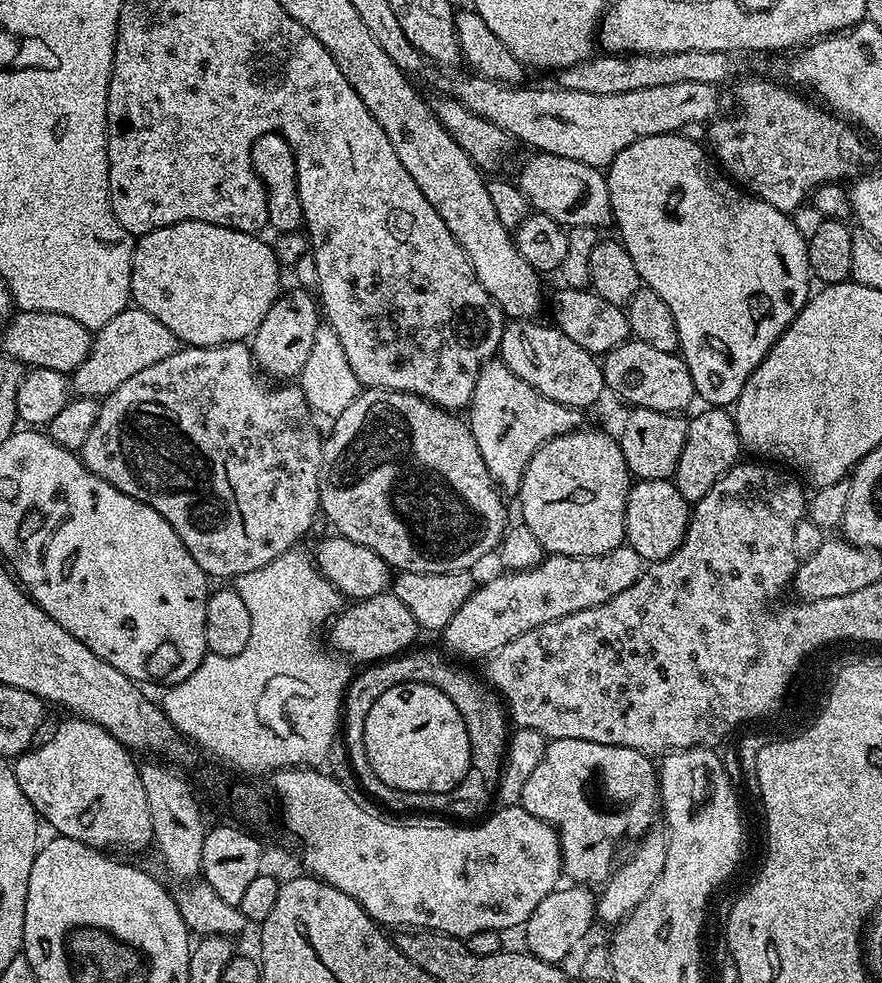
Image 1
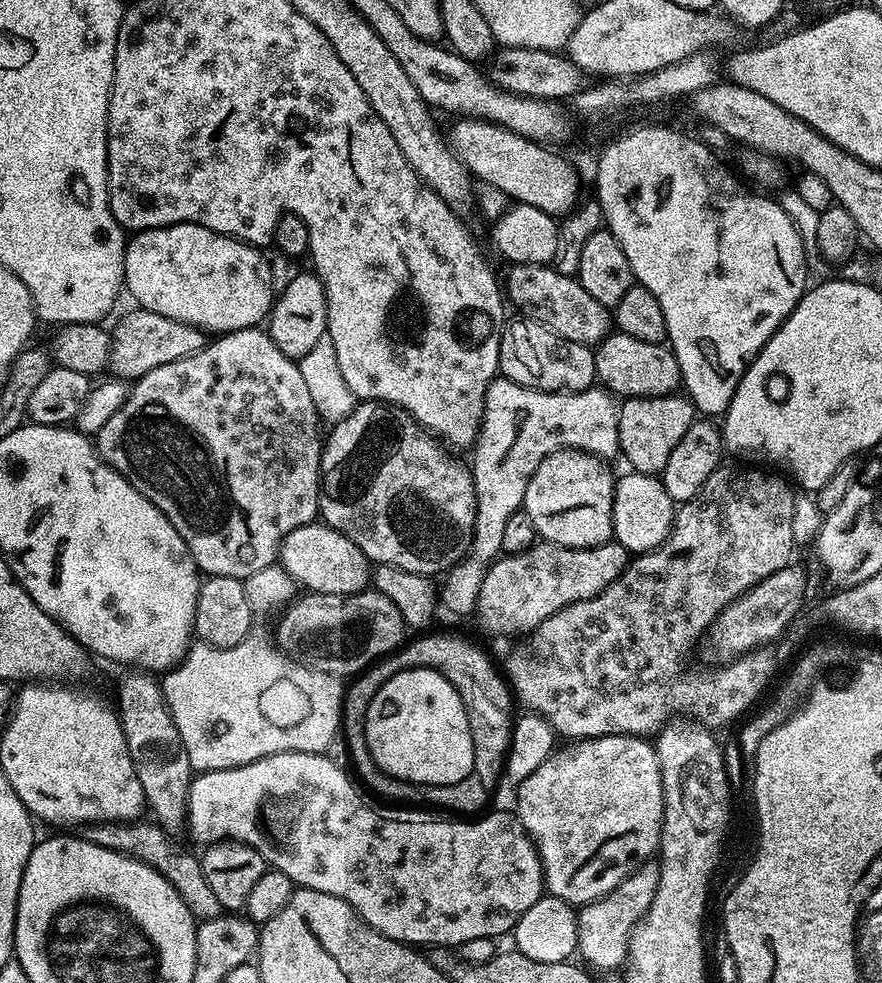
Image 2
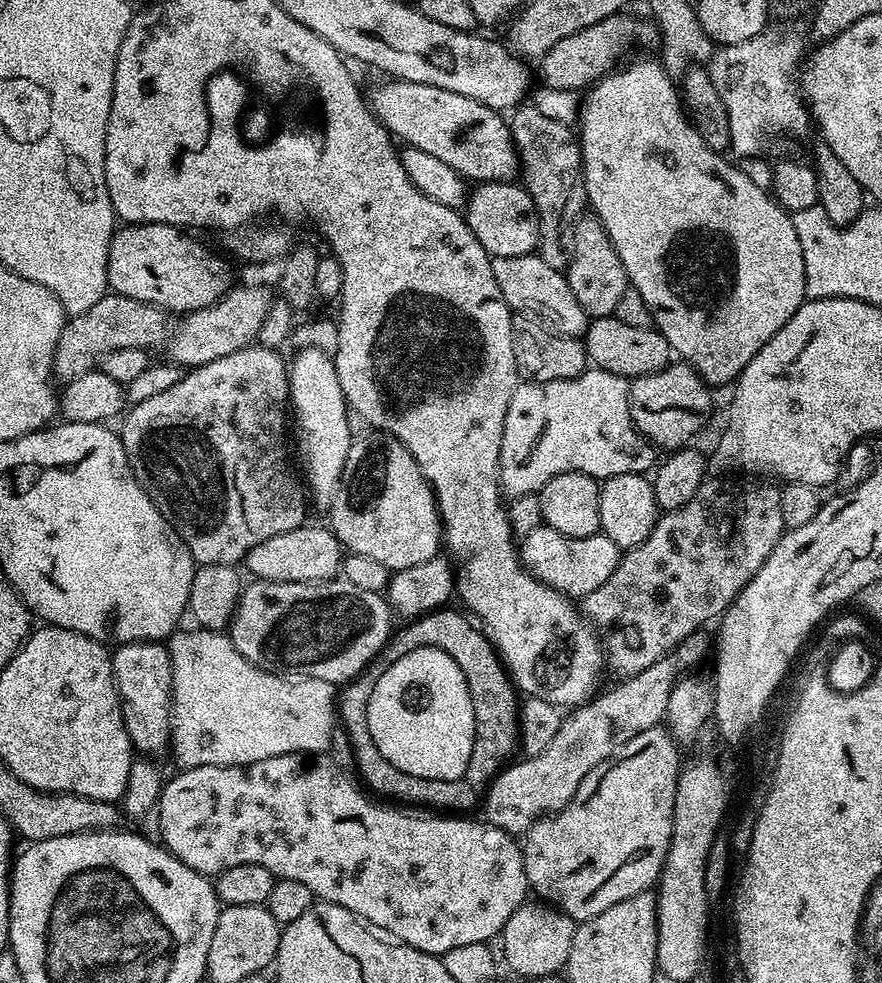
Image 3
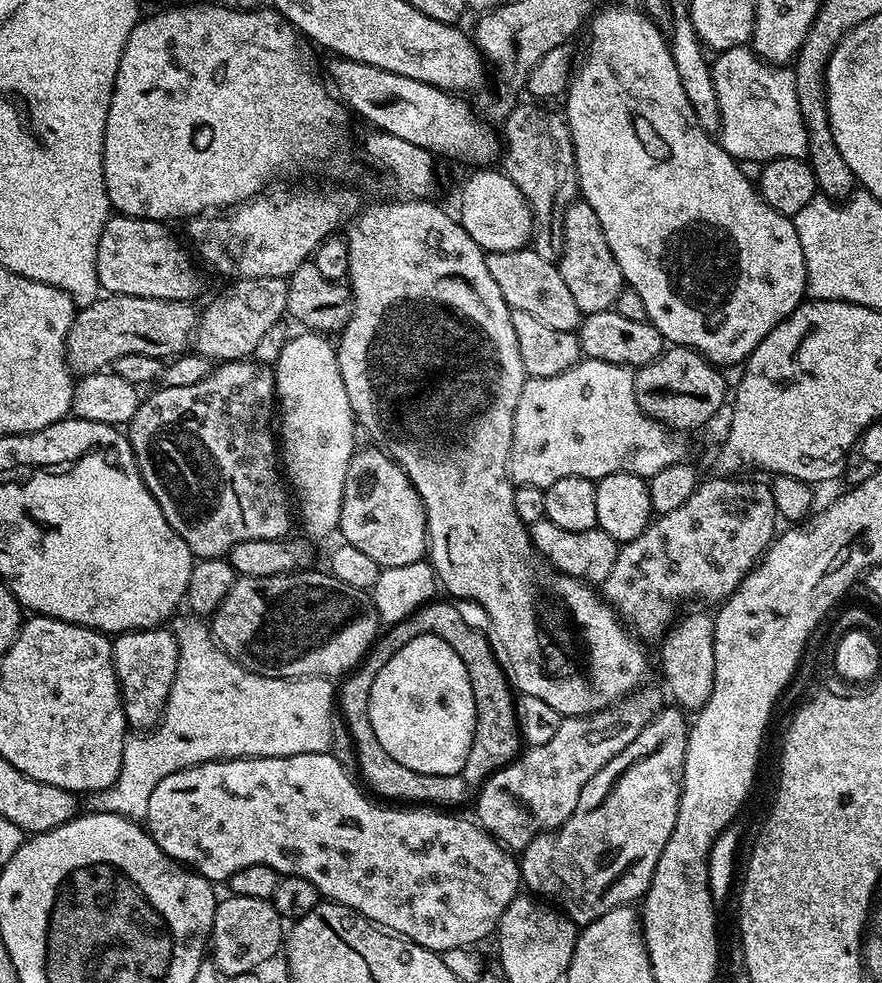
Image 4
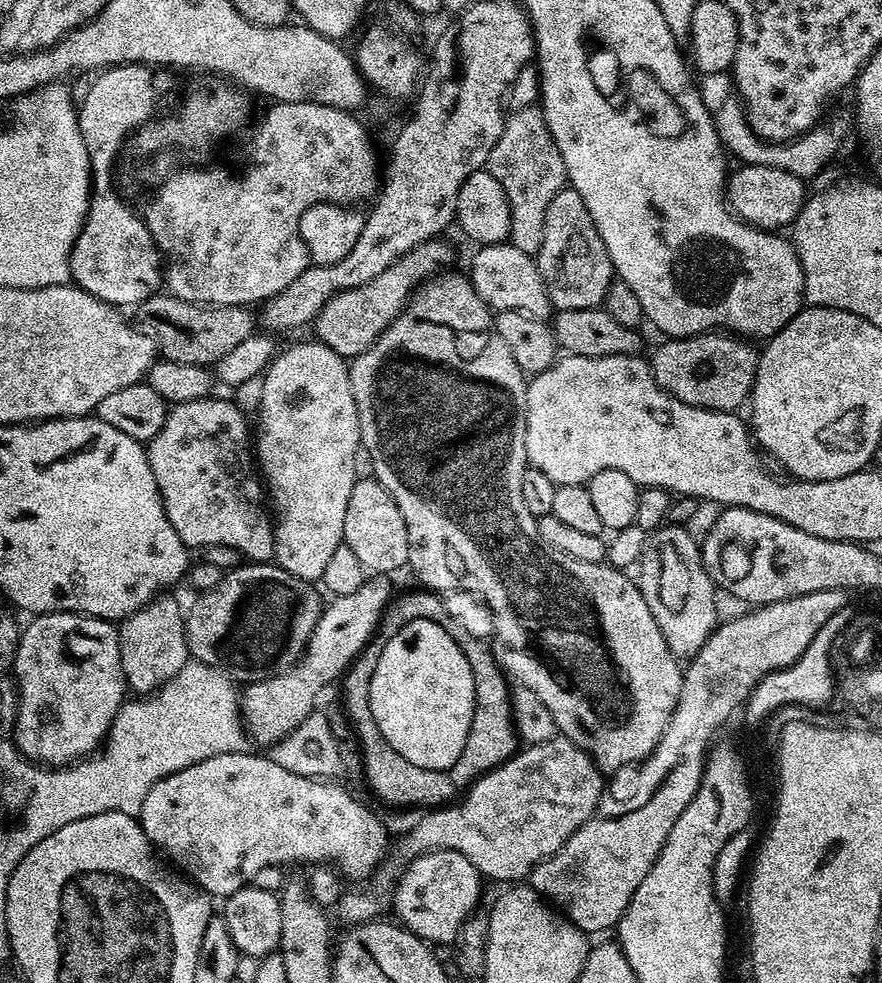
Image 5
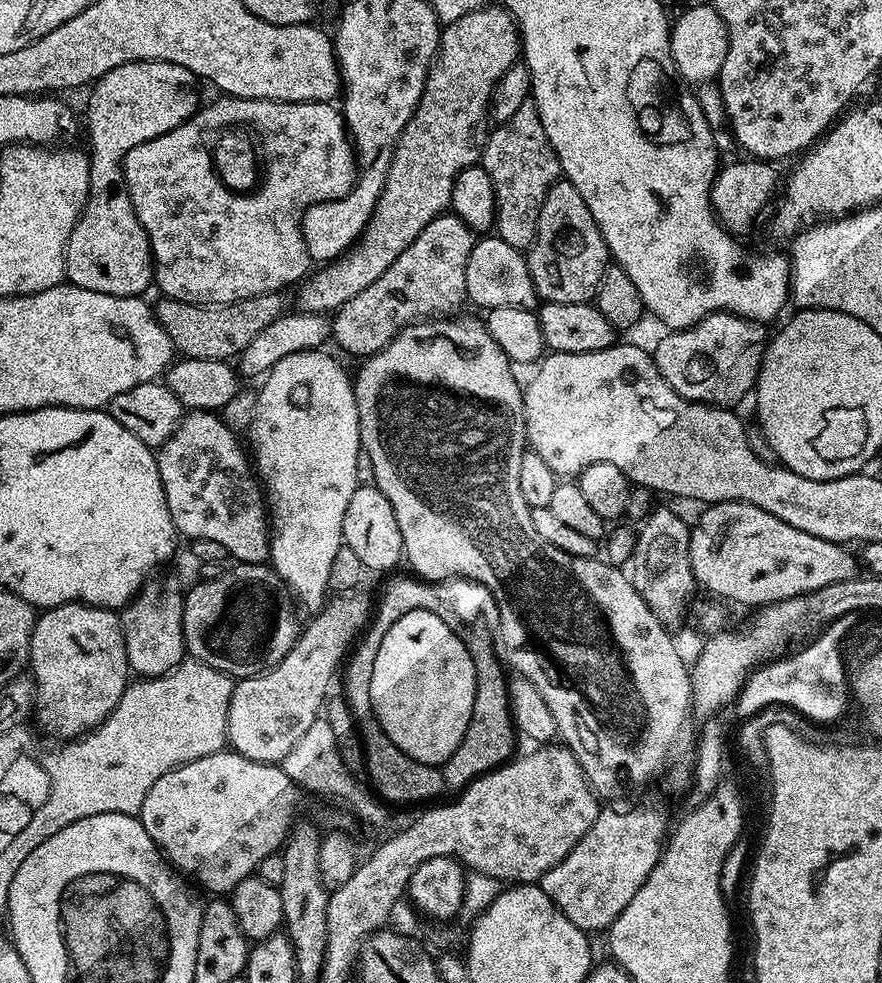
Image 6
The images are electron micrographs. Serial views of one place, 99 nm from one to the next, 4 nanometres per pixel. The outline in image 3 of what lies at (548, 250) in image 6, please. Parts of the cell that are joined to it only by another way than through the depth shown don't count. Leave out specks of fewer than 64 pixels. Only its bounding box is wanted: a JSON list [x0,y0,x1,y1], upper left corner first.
[566,218,630,318]

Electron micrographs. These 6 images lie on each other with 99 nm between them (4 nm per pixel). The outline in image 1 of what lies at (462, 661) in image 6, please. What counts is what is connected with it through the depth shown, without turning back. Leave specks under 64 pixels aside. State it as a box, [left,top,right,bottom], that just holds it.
[364,680,472,791]

